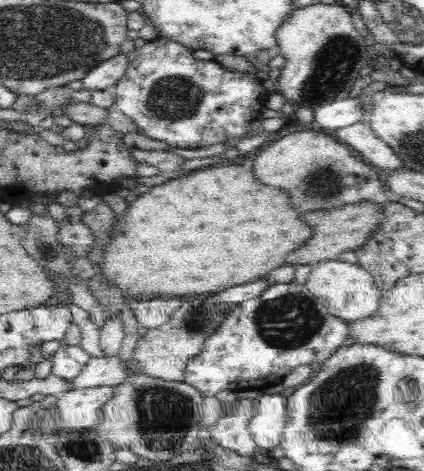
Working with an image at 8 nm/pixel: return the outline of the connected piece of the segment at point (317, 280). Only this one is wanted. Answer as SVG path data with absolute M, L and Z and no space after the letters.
M323 260L313 264L305 286L308 292L325 302L327 309L338 318L349 323L372 316L378 310L380 290L374 285L372 274L359 264L336 260Z

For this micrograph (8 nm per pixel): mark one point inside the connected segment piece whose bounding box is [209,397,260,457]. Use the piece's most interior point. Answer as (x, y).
(231, 432)

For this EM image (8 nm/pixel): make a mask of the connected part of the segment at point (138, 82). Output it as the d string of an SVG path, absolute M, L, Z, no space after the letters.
M160 36L138 49L138 55L130 62L125 75L112 90L116 110L133 120L141 134L164 142L174 149L192 150L226 143L229 138L244 135L249 130L250 123L263 111L270 93L262 80L253 73L226 69L214 60L200 60L190 48Z

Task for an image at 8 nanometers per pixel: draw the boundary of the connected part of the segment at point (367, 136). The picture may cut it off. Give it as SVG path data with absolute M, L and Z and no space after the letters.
M360 120L346 128L335 130L334 136L342 145L348 145L360 153L363 162L370 163L377 171L396 172L396 170L406 169L402 165L404 161L400 161L390 146L373 133L368 120Z

